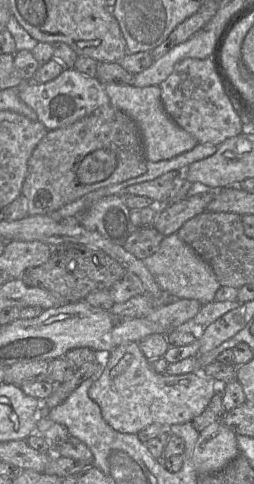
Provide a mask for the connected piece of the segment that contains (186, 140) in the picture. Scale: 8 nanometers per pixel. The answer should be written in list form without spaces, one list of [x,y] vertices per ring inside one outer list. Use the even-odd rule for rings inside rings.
[[[106,83],[104,88],[110,104],[128,114],[137,123],[144,141],[146,160],[152,162],[169,160],[190,151],[198,144],[192,135],[179,127],[166,113],[159,86],[136,87]]]

